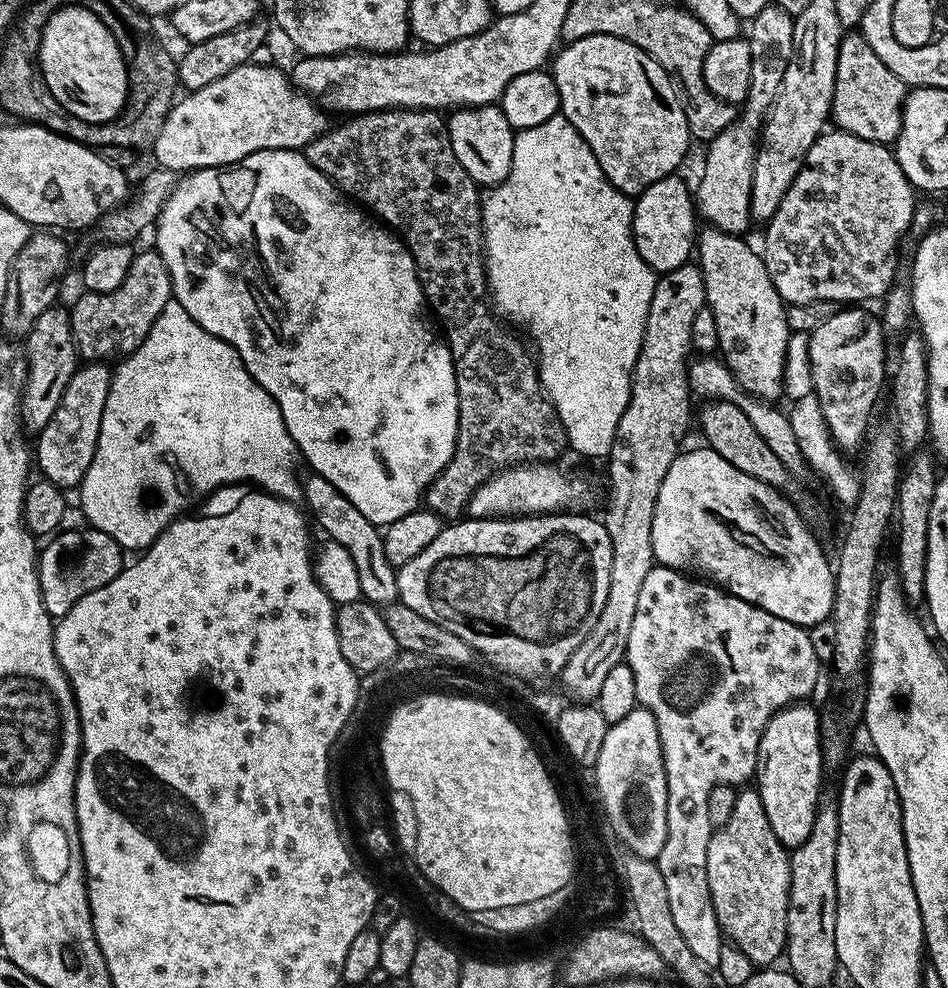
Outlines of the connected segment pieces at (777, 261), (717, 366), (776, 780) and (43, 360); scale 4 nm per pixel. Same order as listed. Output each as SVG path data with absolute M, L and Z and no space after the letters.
M828 130L820 135L814 142L814 146L810 146L802 170L794 178L790 190L786 190L786 194L782 198L782 206L778 206L778 210L766 224L768 233L764 236L764 248L762 247L764 265L785 305L809 304L824 299L843 302L864 302L860 300L876 299L879 301L887 296L888 289L893 287L895 281L892 279L896 276L896 251L900 248L900 239L906 234L909 235L912 219L918 207L915 195L917 196L917 193L906 178L906 174L902 174L902 166L898 166L896 153L889 145L870 142L866 138L858 138L854 134L839 130Z
M712 354L696 359L693 359L688 365L689 393L696 398L701 396L701 401L704 402L711 402L713 400L729 400L734 402L743 410L746 418L750 418L750 422L754 422L754 430L758 430L758 435L761 436L762 442L766 442L766 446L770 446L770 450L779 458L782 466L786 466L789 476L804 478L804 475L809 475L810 469L806 458L800 453L798 438L794 438L794 426L789 413L787 411L779 412L776 406L773 406L771 403L762 401L756 396L748 395L740 387L740 383L736 381L734 374L728 368L728 365L724 363L723 359L717 358Z
M808 702L790 704L778 714L774 714L758 746L754 784L762 798L766 818L770 818L770 830L774 830L774 838L778 838L778 842L782 842L789 850L806 842L810 826L814 826L816 808L822 799L820 793L822 716L810 705Z
M60 307L46 309L38 317L38 322L34 322L26 338L28 377L24 383L24 394L20 397L20 419L23 427L32 434L38 434L46 426L46 422L50 422L66 390L66 382L70 382L78 367L78 353L76 340L72 336L70 312L67 307Z

